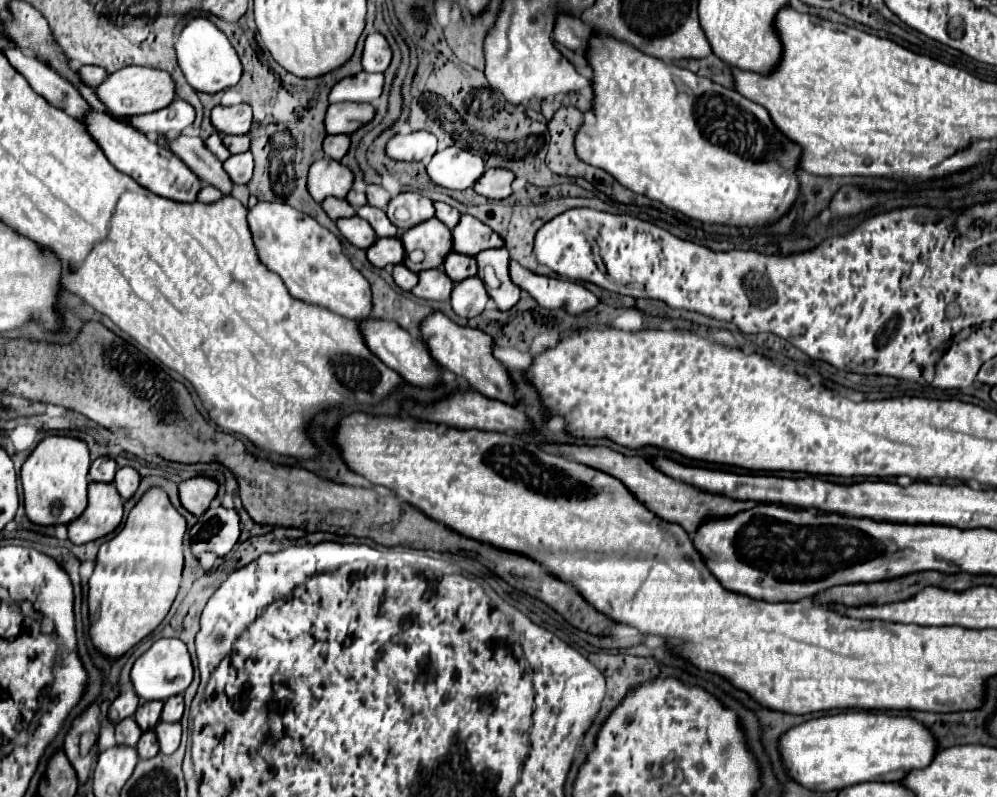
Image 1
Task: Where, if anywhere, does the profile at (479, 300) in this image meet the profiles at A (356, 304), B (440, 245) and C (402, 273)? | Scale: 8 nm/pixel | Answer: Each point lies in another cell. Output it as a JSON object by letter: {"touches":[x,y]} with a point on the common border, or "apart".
{"A":"apart","B":"apart","C":"apart"}

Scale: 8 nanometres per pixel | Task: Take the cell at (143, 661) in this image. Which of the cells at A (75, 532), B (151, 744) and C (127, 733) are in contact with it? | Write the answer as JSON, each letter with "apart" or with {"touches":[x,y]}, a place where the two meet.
{"A":"apart","B":"apart","C":"apart"}

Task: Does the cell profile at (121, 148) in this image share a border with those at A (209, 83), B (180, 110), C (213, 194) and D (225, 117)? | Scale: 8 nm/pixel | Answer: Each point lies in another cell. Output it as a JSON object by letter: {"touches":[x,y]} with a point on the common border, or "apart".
{"A":"apart","B":{"touches":[138,130]},"C":{"touches":[198,192]},"D":"apart"}

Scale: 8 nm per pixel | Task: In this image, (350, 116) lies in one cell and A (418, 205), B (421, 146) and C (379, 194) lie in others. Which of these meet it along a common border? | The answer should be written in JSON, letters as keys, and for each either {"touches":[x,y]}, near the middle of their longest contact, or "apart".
{"A":"apart","B":"apart","C":"apart"}

